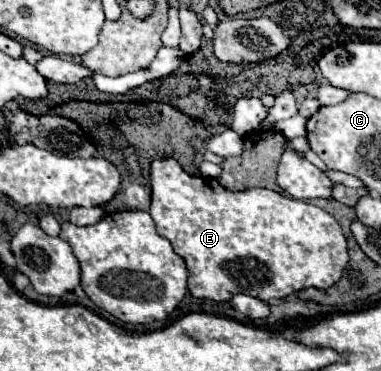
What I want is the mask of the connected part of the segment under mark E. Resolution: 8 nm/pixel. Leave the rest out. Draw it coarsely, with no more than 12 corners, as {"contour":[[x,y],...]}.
{"contour":[[151,163],[193,297],[285,299],[349,263],[323,209]]}

